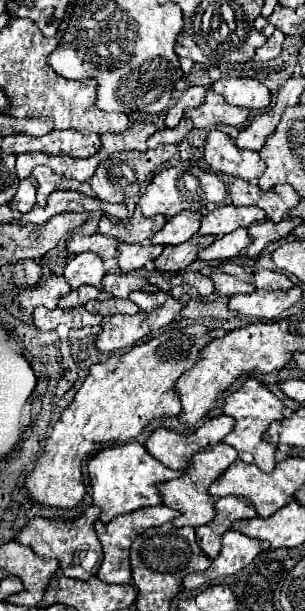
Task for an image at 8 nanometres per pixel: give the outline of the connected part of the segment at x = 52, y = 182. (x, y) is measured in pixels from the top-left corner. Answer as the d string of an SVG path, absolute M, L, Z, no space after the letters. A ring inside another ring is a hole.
M37 166L31 176L37 180L37 206L45 206L45 200L51 192L55 190L77 190L83 192L87 196L95 196L91 186L87 182L77 182L77 180L69 180L63 178L59 174L55 174L51 168L47 166Z

